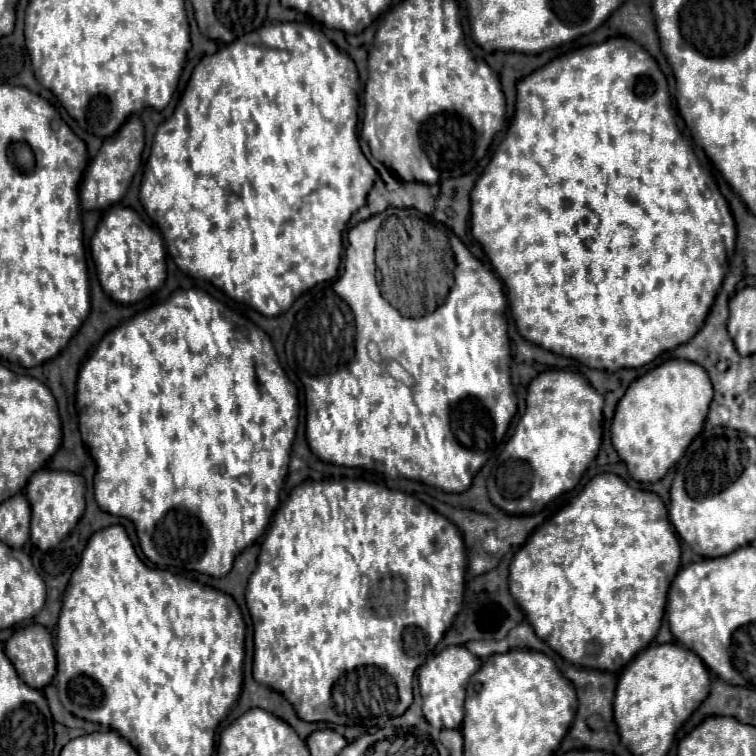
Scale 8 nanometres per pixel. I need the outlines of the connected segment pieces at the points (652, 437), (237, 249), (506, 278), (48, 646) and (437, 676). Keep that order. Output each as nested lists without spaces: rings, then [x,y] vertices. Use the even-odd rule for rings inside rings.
[[[671,359],[635,379],[619,399],[611,425],[613,447],[625,461],[629,475],[643,483],[659,481],[701,431],[711,399],[713,385],[707,371],[691,361]]]
[[[275,22],[239,37],[237,41],[225,45],[213,55],[205,55],[191,73],[191,79],[183,91],[179,105],[173,115],[157,127],[149,161],[145,165],[143,183],[139,199],[161,229],[169,247],[175,247],[179,255],[173,255],[177,267],[191,275],[193,279],[207,279],[225,295],[235,301],[257,309],[259,313],[273,317],[289,309],[289,305],[313,285],[327,281],[337,275],[341,261],[341,233],[351,219],[351,215],[365,205],[365,197],[373,187],[377,171],[365,159],[359,147],[358,123],[363,102],[357,109],[355,79],[351,75],[351,99],[349,99],[349,55],[341,53],[318,27],[297,22]]]
[[[611,37],[599,45],[553,59],[517,81],[515,117],[511,129],[471,191],[471,233],[483,245],[495,273],[505,285],[519,333],[547,351],[579,359],[591,369],[605,371],[647,365],[663,351],[687,343],[701,329],[717,289],[721,287],[727,265],[734,256],[737,237],[736,224],[727,201],[723,199],[713,177],[695,157],[689,141],[677,129],[665,75],[661,73],[657,61],[629,37]]]
[[[27,625],[5,643],[5,653],[19,677],[33,689],[43,689],[55,675],[53,635],[43,625]]]
[[[449,645],[435,657],[427,659],[425,665],[419,667],[417,681],[419,681],[419,691],[423,697],[423,715],[429,725],[437,729],[457,729],[463,721],[465,709],[465,689],[469,685],[469,677],[481,667],[481,661],[465,647],[465,645]]]

